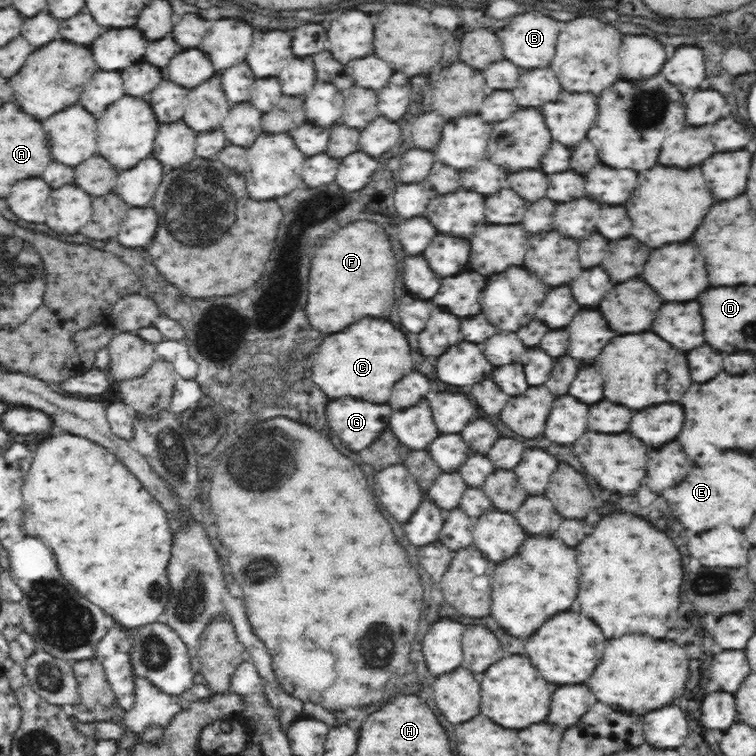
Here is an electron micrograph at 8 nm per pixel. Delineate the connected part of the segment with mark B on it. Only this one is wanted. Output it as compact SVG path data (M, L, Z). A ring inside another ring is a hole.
M526 12L526 14L514 16L508 26L496 30L504 50L504 58L522 68L546 68L556 52L558 32L560 32L558 22L554 18L542 16L540 12Z

